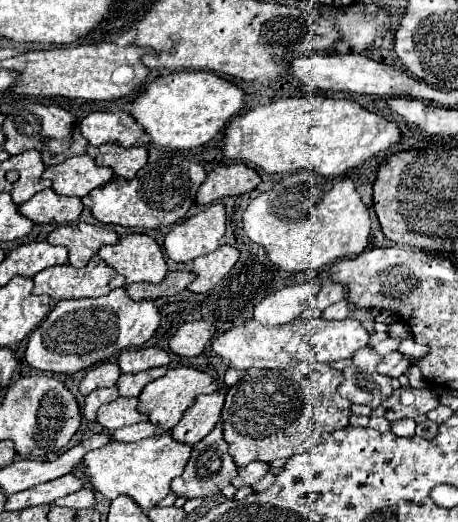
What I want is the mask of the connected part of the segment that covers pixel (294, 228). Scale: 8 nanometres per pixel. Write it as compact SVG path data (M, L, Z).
M300 171L278 181L270 191L260 193L244 211L244 233L266 249L268 259L284 271L314 271L328 263L336 263L344 257L362 253L368 247L370 237L370 215L362 203L356 185L350 177L344 179L322 179L310 171Z

